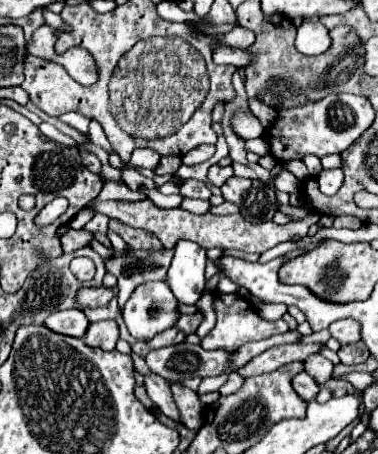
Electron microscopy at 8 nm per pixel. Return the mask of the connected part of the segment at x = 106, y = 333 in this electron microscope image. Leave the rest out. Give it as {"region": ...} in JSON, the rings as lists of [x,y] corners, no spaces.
{"region":[[[115,321],[91,323],[83,341],[91,347],[99,347],[99,349],[105,349],[105,351],[115,349],[115,345],[119,341],[119,325]]]}

